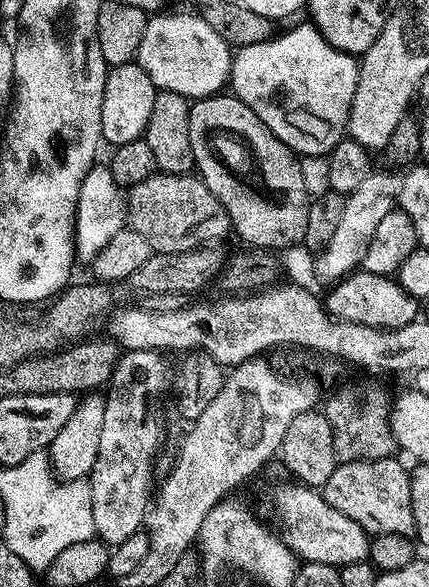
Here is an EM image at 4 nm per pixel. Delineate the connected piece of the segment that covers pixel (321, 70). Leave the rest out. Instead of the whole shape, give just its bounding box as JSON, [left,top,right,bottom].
[229,21,358,156]

